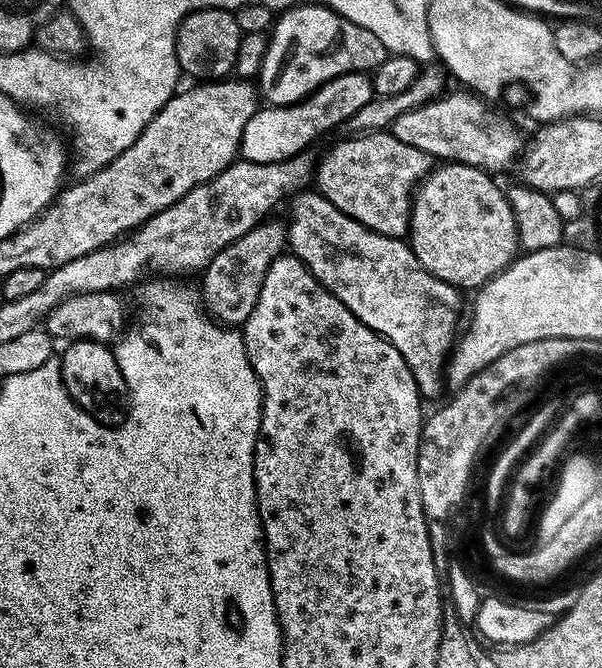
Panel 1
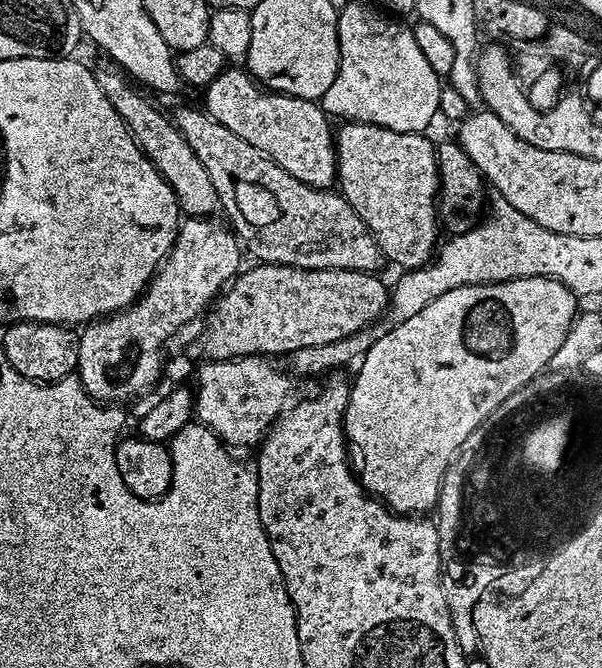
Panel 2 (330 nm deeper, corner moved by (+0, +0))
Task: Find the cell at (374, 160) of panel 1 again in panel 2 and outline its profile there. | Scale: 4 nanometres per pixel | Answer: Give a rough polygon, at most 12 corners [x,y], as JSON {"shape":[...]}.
{"shape":[[240,66],[204,111],[312,188],[337,183],[334,128],[317,101]]}

